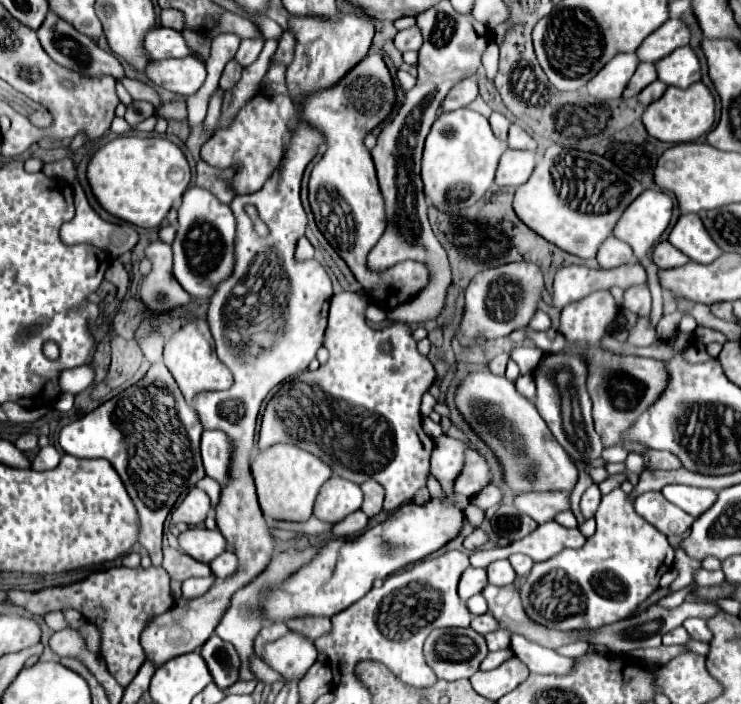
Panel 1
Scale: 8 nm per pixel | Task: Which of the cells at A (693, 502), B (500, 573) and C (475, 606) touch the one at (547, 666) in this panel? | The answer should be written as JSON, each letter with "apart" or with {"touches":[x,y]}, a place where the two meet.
{"A":"apart","B":"apart","C":"apart"}

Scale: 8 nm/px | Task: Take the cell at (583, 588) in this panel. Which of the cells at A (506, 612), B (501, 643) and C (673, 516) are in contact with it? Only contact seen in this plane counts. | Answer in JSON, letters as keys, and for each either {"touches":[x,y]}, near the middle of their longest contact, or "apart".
{"A":{"touches":[536,621]},"B":"apart","C":{"touches":[647,521]}}

